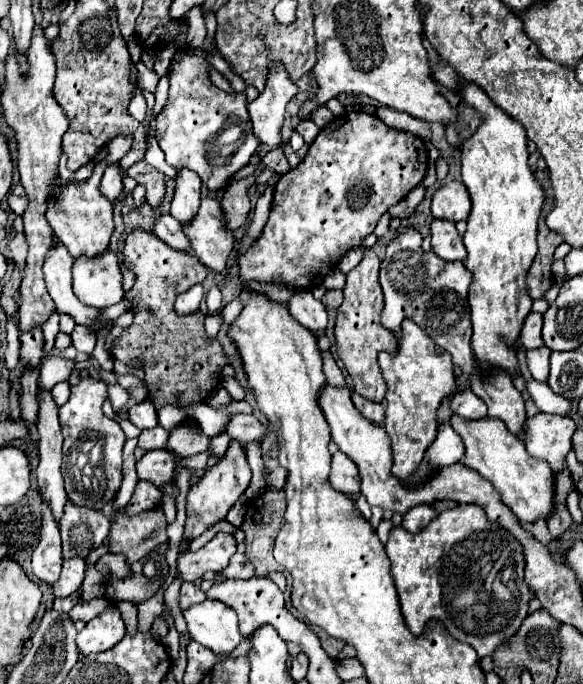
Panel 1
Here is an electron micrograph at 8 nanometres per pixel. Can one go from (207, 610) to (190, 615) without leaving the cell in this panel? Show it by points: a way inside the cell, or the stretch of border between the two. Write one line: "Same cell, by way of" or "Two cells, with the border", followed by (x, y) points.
Same cell, by way of (198, 615)

